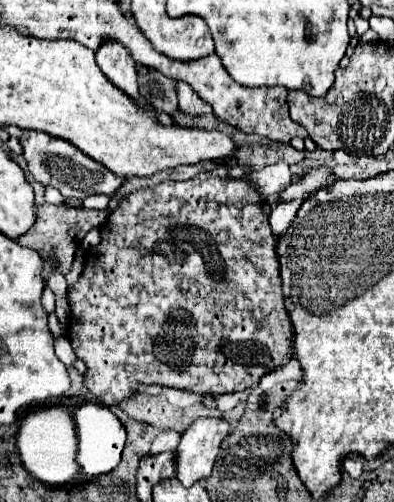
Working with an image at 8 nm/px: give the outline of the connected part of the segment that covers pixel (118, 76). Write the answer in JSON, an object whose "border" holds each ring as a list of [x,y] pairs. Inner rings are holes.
{"border":[[[103,41],[97,49],[97,65],[99,69],[105,73],[105,77],[115,83],[119,89],[123,89],[129,97],[133,97],[141,107],[153,109],[149,107],[149,103],[145,103],[145,99],[141,99],[141,95],[137,93],[137,71],[135,71],[135,61],[131,57],[131,53],[125,49],[125,45],[121,45],[119,41]]]}

